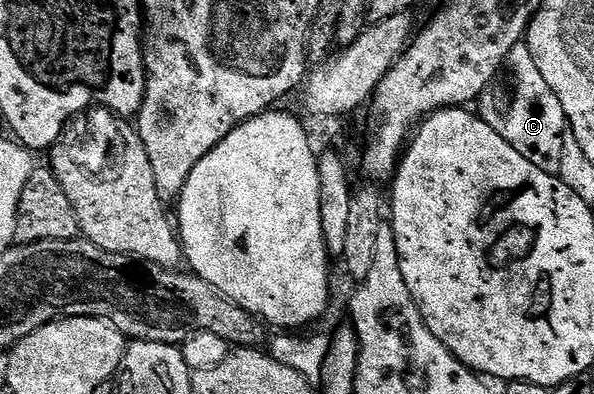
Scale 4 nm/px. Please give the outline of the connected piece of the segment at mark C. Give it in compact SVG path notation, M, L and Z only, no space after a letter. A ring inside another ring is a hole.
M524 41L512 47L507 57L506 69L508 73L510 71L514 81L514 95L510 107L502 116L502 105L493 94L494 91L489 89L483 92L476 102L477 116L492 126L530 165L544 171L545 174L557 176L563 151L563 135L568 127L560 101L537 70Z

